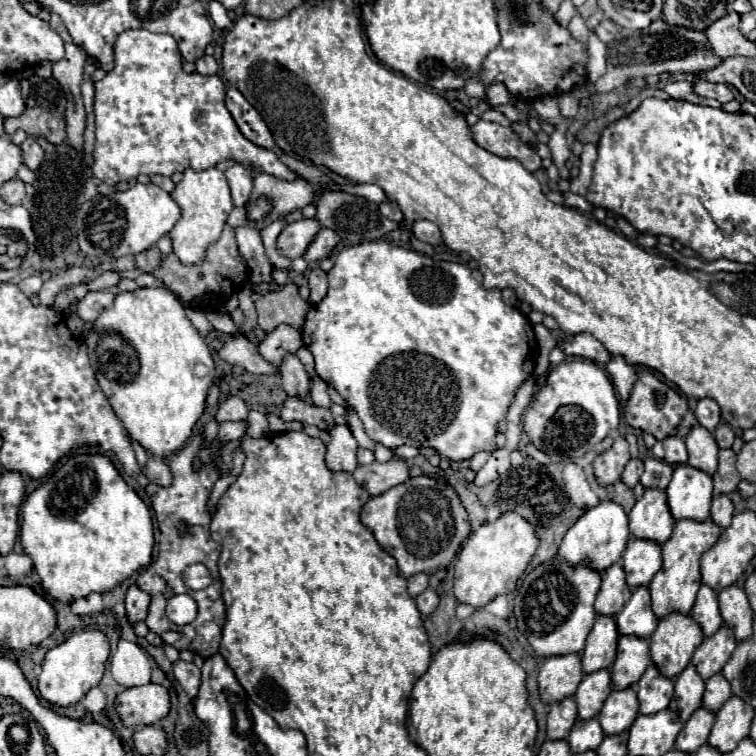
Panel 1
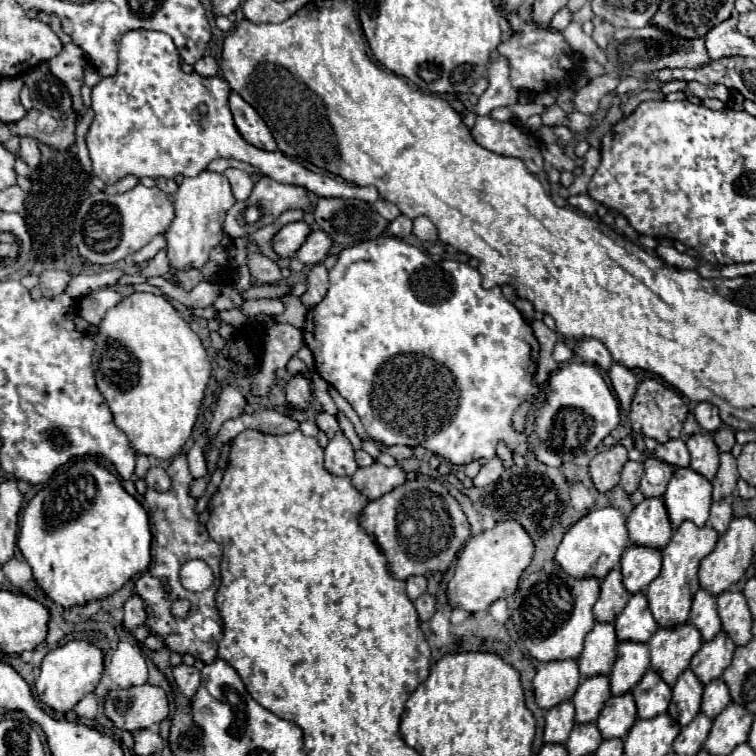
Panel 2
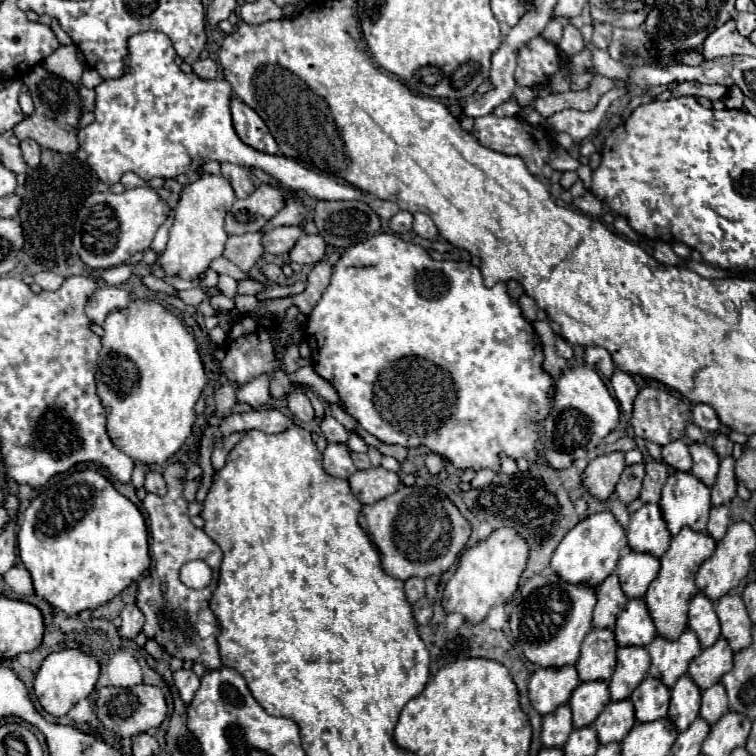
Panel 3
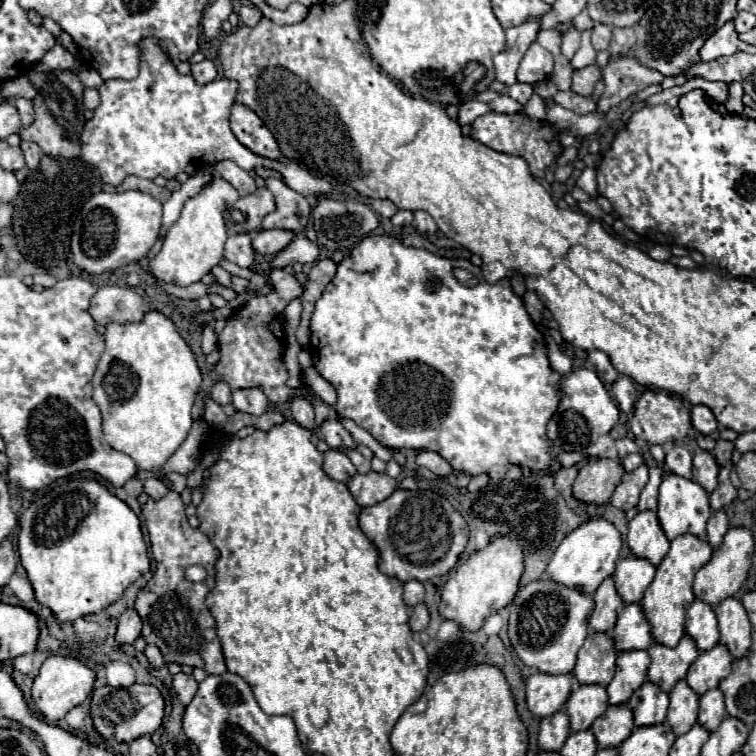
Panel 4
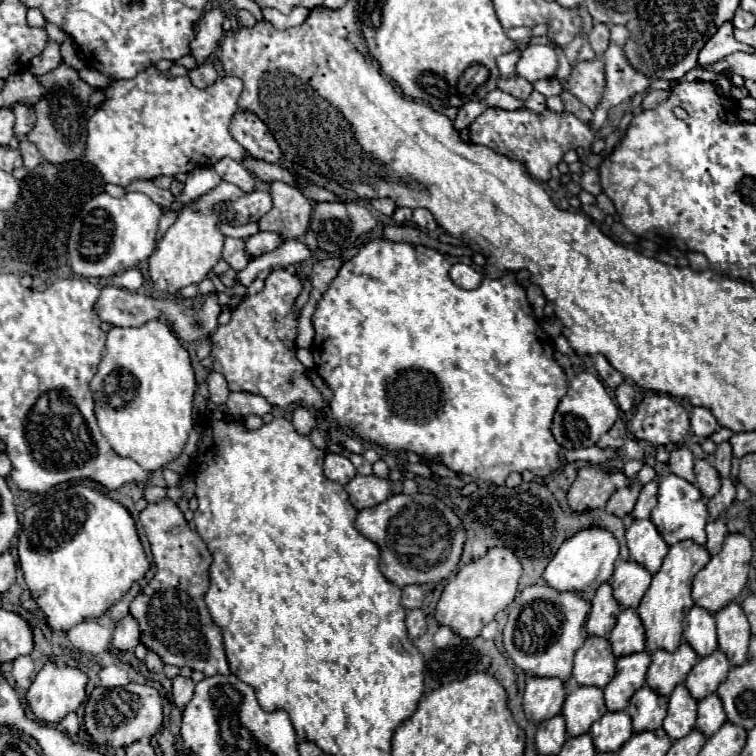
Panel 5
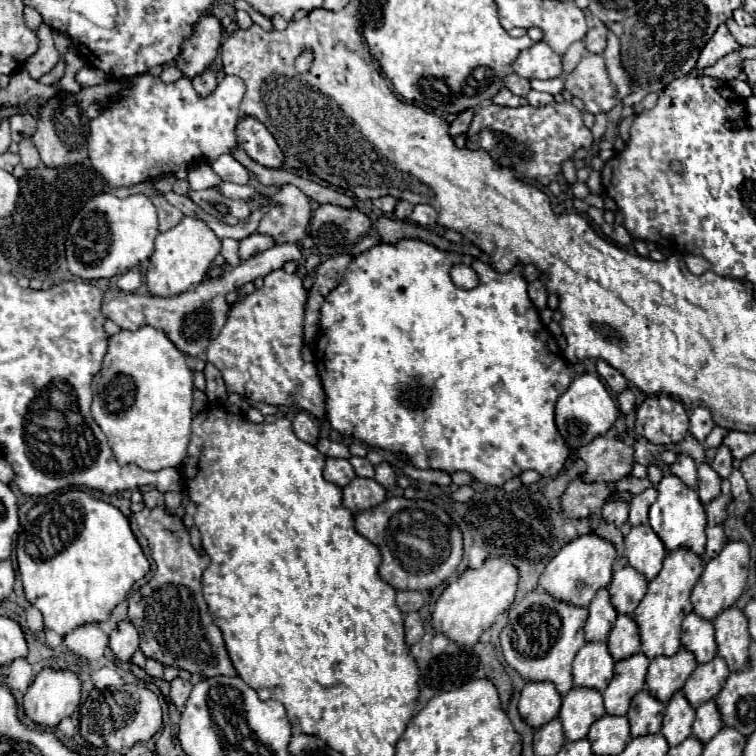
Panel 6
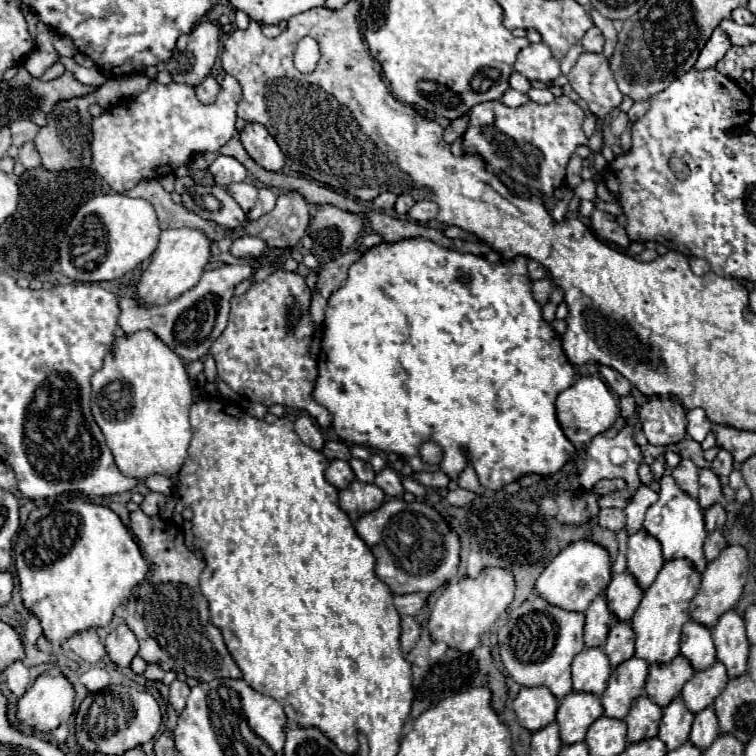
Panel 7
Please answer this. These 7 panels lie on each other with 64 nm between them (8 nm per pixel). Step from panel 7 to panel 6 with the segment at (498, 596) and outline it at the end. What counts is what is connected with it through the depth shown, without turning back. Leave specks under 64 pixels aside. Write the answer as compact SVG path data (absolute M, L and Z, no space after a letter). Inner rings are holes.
M490 558L484 562L480 570L466 570L458 580L450 582L440 594L432 612L434 632L442 632L452 642L472 648L478 642L480 634L494 624L496 616L510 608L510 604L514 602L516 584L518 572L504 558Z

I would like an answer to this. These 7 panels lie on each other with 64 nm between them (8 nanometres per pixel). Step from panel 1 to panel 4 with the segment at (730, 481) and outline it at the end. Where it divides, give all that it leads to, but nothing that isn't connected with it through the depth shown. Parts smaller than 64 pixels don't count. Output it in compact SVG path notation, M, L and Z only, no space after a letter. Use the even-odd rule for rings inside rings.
M730 464L720 468L718 488L710 494L710 508L712 508L712 512L718 512L718 510L726 508L736 498L736 488L732 486L728 474L730 474Z

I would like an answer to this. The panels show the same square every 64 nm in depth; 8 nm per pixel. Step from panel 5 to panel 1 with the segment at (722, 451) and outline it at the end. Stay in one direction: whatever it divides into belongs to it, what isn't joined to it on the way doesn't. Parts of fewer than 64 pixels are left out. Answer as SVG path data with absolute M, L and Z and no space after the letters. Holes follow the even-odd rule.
M720 424L720 426L714 430L714 438L716 438L716 442L718 442L720 448L732 448L734 430L732 430L728 424Z

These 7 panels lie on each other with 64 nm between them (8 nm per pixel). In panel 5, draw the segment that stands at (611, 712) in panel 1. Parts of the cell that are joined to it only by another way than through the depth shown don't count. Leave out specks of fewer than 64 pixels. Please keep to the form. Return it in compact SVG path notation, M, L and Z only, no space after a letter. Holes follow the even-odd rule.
M606 712L590 728L598 752L618 752L632 736L632 720L626 712Z

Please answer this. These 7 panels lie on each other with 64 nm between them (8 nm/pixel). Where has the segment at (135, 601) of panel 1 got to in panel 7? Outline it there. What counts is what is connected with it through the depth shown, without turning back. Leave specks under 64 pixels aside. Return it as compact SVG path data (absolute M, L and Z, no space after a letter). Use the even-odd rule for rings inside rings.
M120 624L114 632L110 632L104 646L106 646L110 660L118 668L128 668L132 658L138 654L138 640L126 624Z

